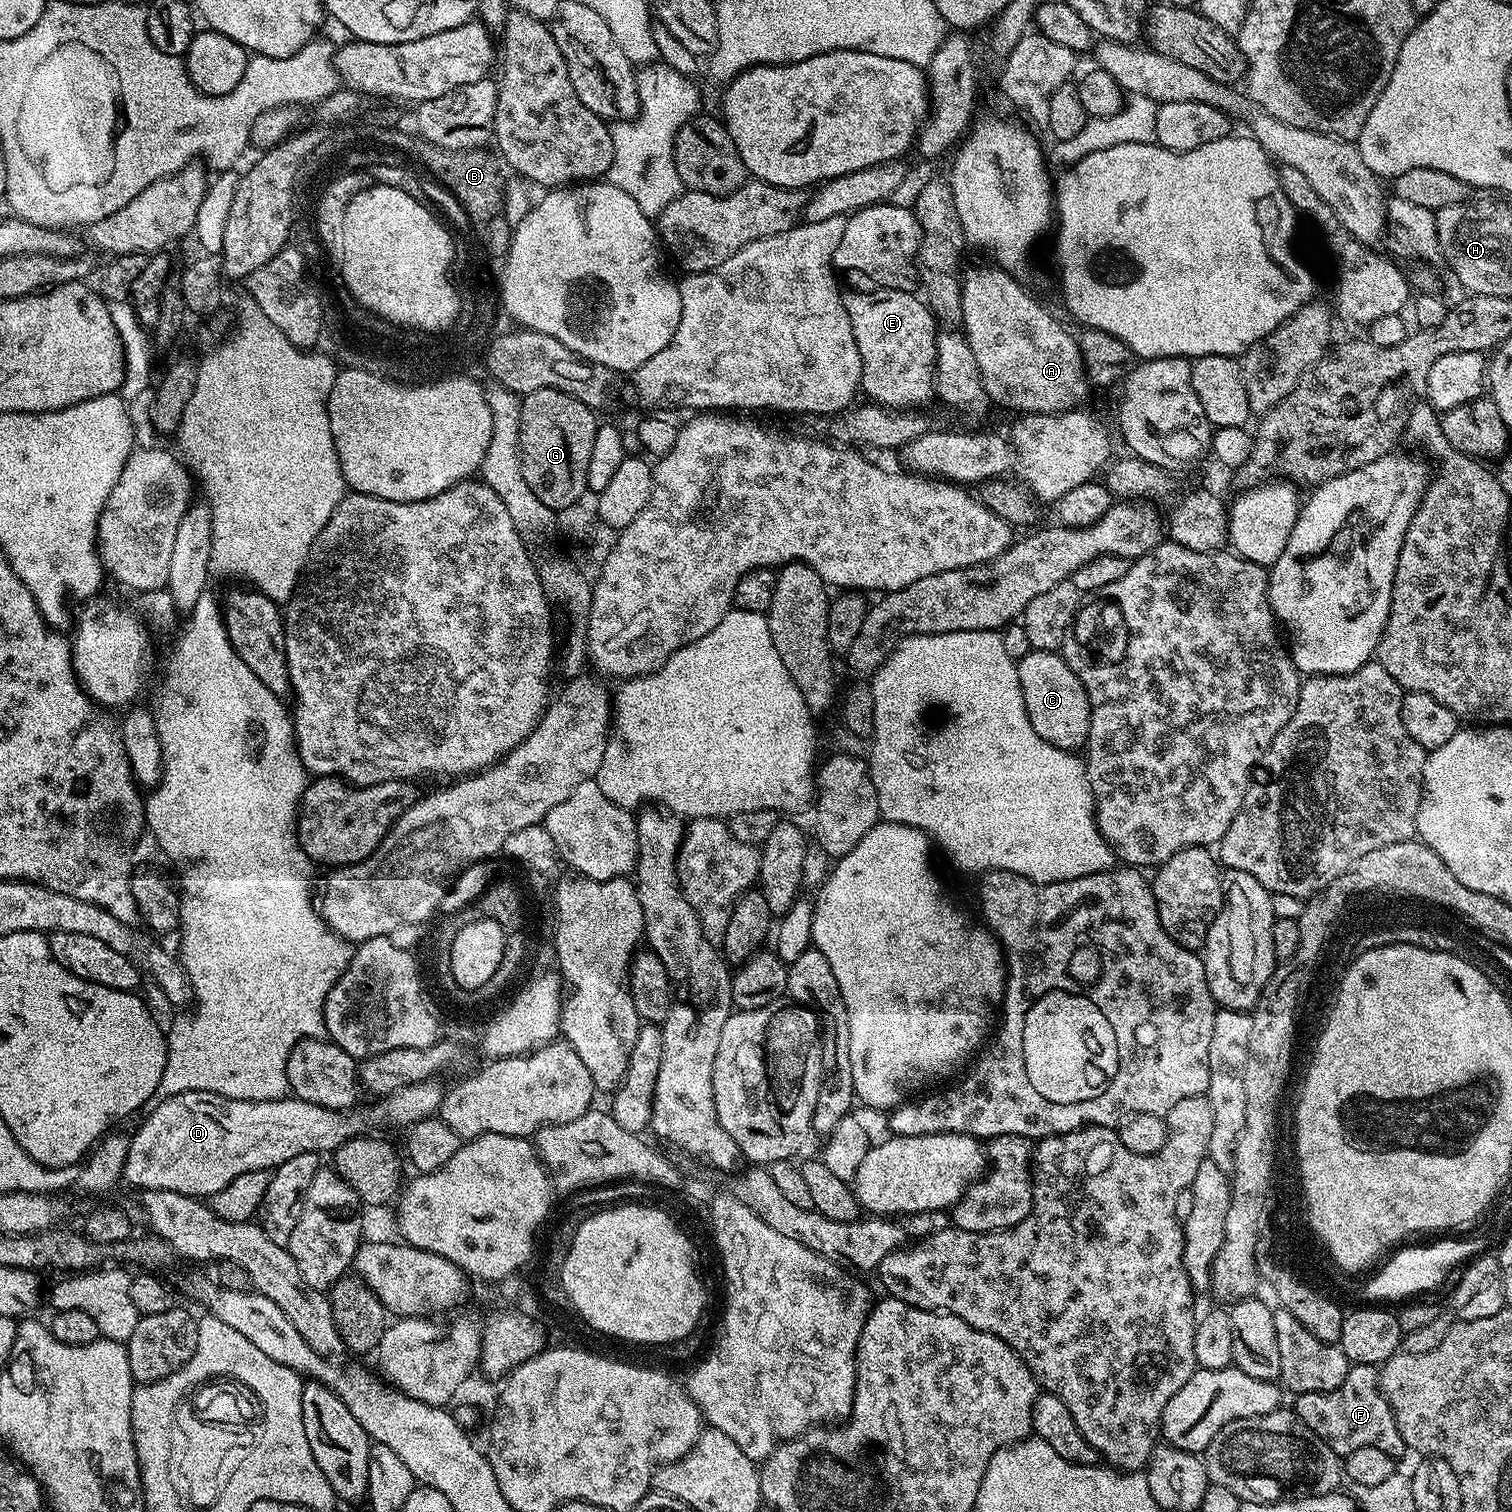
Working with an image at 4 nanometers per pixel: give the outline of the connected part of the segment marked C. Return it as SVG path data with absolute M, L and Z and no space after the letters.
M1029 650L1019 657L1016 669L1034 734L1038 734L1042 742L1050 742L1050 746L1058 746L1067 752L1083 749L1090 730L1090 702L1078 674L1070 670L1063 655L1059 651Z

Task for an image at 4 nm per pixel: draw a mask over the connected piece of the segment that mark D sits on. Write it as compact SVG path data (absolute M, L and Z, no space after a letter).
M427 1080L421 1084L414 1086L402 1086L402 1090L398 1090L394 1094L385 1096L375 1101L373 1108L368 1108L359 1116L356 1110L337 1110L334 1108L323 1108L322 1106L314 1106L314 1102L306 1102L305 1100L297 1100L295 1098L285 1098L282 1100L235 1100L234 1098L226 1098L219 1096L213 1092L187 1092L186 1094L174 1094L167 1096L166 1099L159 1101L155 1106L156 1109L145 1118L140 1124L140 1129L136 1133L131 1133L128 1142L128 1153L126 1154L126 1162L122 1173L123 1183L126 1185L133 1184L136 1190L170 1190L178 1194L186 1194L197 1198L210 1198L218 1190L222 1190L222 1186L230 1186L230 1182L234 1182L234 1178L238 1178L238 1174L250 1174L254 1170L262 1170L263 1172L274 1170L282 1162L290 1162L290 1158L294 1158L294 1154L306 1154L307 1152L315 1152L317 1154L335 1153L336 1149L342 1146L342 1142L353 1140L355 1136L361 1135L360 1120L364 1124L393 1124L401 1130L407 1129L413 1124L417 1124L419 1120L431 1117L433 1113L440 1107L440 1097L442 1088L436 1085L436 1082Z

